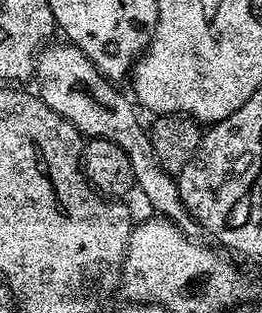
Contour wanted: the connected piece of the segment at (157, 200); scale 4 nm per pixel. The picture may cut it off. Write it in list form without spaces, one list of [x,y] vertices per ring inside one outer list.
[[[50,42],[37,53],[35,65],[36,95],[55,114],[59,114],[71,126],[75,126],[82,137],[95,140],[115,142],[123,154],[127,154],[127,162],[131,162],[133,183],[136,191],[145,195],[145,200],[154,209],[156,215],[165,217],[180,232],[193,238],[199,232],[197,219],[185,209],[181,195],[177,189],[175,176],[162,168],[152,150],[151,140],[146,125],[141,125],[137,117],[138,109],[128,95],[116,92],[114,85],[106,80],[97,67],[79,50],[68,42]]]

